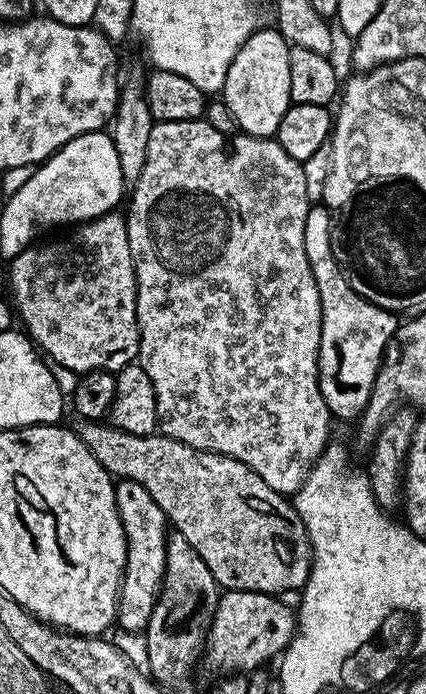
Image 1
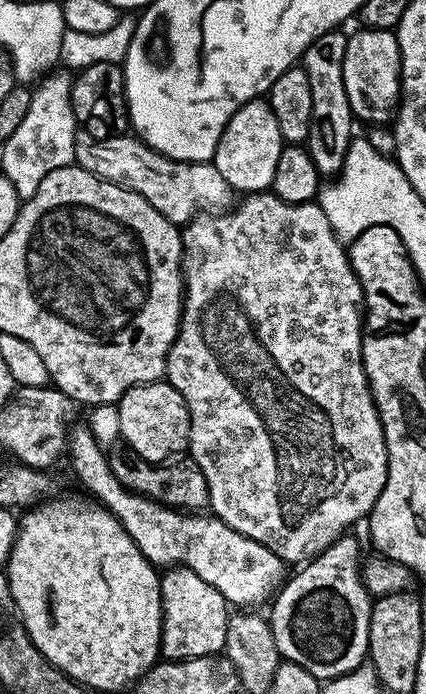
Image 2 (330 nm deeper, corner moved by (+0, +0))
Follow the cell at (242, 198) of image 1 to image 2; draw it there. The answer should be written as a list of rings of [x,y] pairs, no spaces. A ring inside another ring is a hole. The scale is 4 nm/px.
[[[272,191],[254,192],[231,210],[219,214],[201,214],[191,220],[182,232],[184,258],[184,303],[180,310],[180,329],[168,351],[167,383],[182,394],[188,407],[187,455],[198,462],[198,470],[206,478],[211,511],[226,526],[262,542],[279,560],[299,565],[325,552],[335,540],[349,531],[351,524],[365,519],[372,511],[382,486],[386,486],[388,451],[380,415],[364,373],[362,342],[364,341],[364,291],[348,261],[345,245],[330,230],[326,214],[319,203],[291,204],[282,202]]]

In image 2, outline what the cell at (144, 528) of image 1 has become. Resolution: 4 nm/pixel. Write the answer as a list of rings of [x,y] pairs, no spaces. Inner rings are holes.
[[[172,566],[168,573],[160,576],[160,656],[164,660],[189,660],[199,656],[215,656],[223,653],[226,642],[226,626],[230,615],[230,605],[227,600],[210,586],[210,582],[202,582],[194,570]]]

